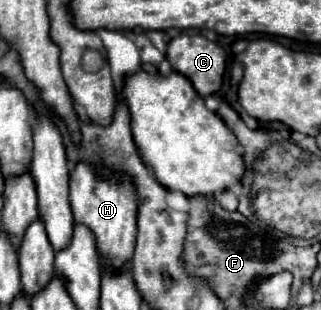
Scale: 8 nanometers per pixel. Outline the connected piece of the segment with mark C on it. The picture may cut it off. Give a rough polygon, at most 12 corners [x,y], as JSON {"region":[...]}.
{"region":[[201,34],[167,46],[173,70],[205,98],[221,88],[225,50]]}

